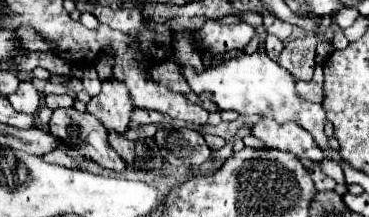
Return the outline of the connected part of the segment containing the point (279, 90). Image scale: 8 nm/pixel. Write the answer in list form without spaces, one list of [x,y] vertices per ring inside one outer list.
[[[244,54],[240,58],[222,62],[216,68],[208,68],[202,74],[196,74],[192,68],[182,68],[182,74],[186,76],[192,92],[210,92],[212,100],[218,104],[220,110],[236,110],[242,116],[258,114],[262,118],[272,118],[274,122],[298,122],[304,130],[308,130],[314,136],[322,150],[328,148],[328,138],[324,134],[326,112],[322,104],[304,100],[296,92],[296,76],[280,64],[276,64],[274,60],[270,60],[266,54]]]

